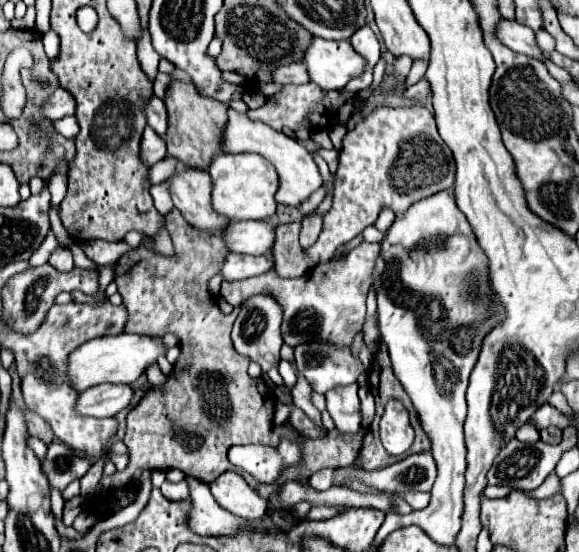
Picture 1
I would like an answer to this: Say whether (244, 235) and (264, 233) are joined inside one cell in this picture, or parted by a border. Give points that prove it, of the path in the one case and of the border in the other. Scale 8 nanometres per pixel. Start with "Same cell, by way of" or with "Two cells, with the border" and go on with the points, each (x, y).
Same cell, by way of (254, 234)

